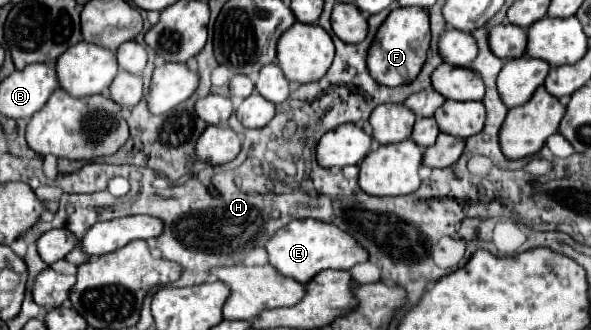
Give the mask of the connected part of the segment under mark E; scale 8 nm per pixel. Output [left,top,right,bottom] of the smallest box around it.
[266,219,368,283]

